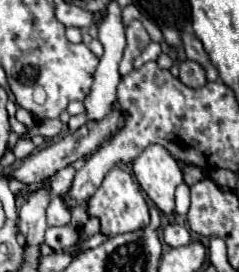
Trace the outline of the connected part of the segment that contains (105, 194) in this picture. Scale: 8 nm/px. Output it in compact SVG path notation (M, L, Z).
M118 166L108 172L102 186L90 198L88 214L98 216L100 222L102 222L102 232L110 234L110 236L116 236L116 234L122 234L122 232L136 232L136 230L142 230L144 226L150 224L148 204L146 204L144 196L140 194L136 180Z

